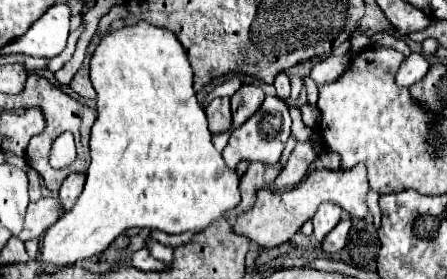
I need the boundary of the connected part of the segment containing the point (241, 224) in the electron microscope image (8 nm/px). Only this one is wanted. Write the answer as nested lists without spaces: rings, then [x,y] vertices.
[[[358,163],[350,171],[330,171],[330,169],[314,169],[310,175],[306,175],[298,187],[290,191],[270,191],[260,189],[256,191],[256,203],[250,211],[238,215],[234,223],[234,231],[240,235],[246,235],[250,241],[258,243],[260,247],[274,247],[286,243],[308,219],[314,217],[320,203],[332,201],[338,203],[344,211],[348,211],[356,219],[366,219],[370,215],[368,211],[368,193],[370,193],[370,181],[366,177],[364,163]]]

